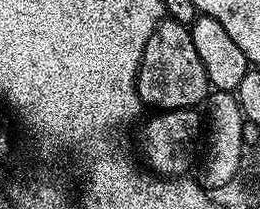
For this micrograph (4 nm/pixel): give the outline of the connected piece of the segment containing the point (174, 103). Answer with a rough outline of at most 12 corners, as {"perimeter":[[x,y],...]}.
{"perimeter":[[164,17],[137,93],[156,112],[195,109],[209,84],[190,27]]}

